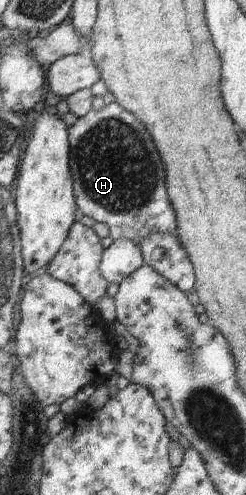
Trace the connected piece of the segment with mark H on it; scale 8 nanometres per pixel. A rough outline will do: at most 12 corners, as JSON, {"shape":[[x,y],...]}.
{"shape":[[117,102],[67,128],[76,208],[111,239],[175,236],[163,165]]}

